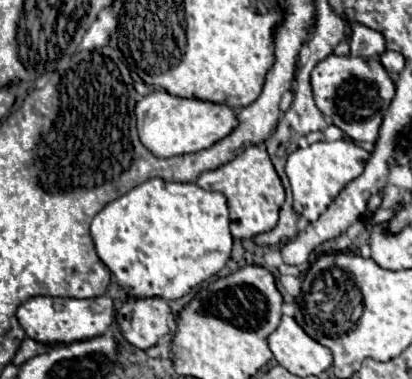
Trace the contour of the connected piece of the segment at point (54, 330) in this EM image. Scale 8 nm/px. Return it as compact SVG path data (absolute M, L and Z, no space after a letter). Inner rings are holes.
M35 296L23 302L17 310L19 324L29 338L37 342L77 342L105 334L113 324L113 300L109 296L77 300L77 298L53 298L53 296ZM97 302L97 312L91 308Z

